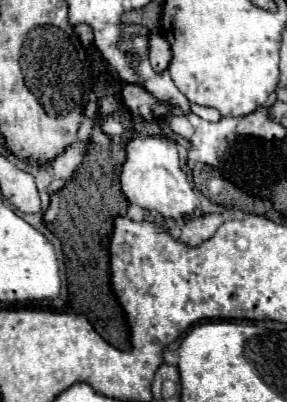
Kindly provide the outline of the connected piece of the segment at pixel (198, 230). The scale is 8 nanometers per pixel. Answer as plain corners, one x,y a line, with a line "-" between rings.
206,214
206,216
200,216
200,218
192,218
182,226
182,234
180,234
178,240
184,246
190,246
190,248
200,246
202,242
206,242
216,232
216,228
222,222
224,222
222,214

